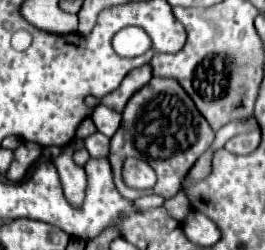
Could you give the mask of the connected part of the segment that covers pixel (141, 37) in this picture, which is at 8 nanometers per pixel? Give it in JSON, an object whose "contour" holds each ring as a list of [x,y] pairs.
{"contour":[[[124,27],[114,37],[114,51],[122,57],[136,57],[150,49],[150,37],[140,27]]]}

